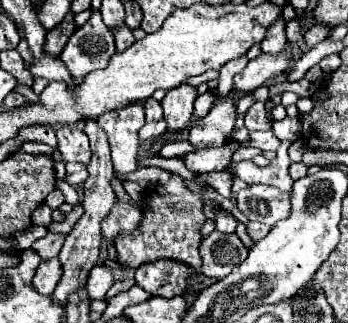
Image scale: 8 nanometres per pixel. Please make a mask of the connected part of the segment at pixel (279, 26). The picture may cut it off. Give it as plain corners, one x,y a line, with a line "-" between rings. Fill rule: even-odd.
279,16
271,28
267,28
267,36
261,40
261,52
263,54
279,54
285,50
287,36
285,36
285,18

